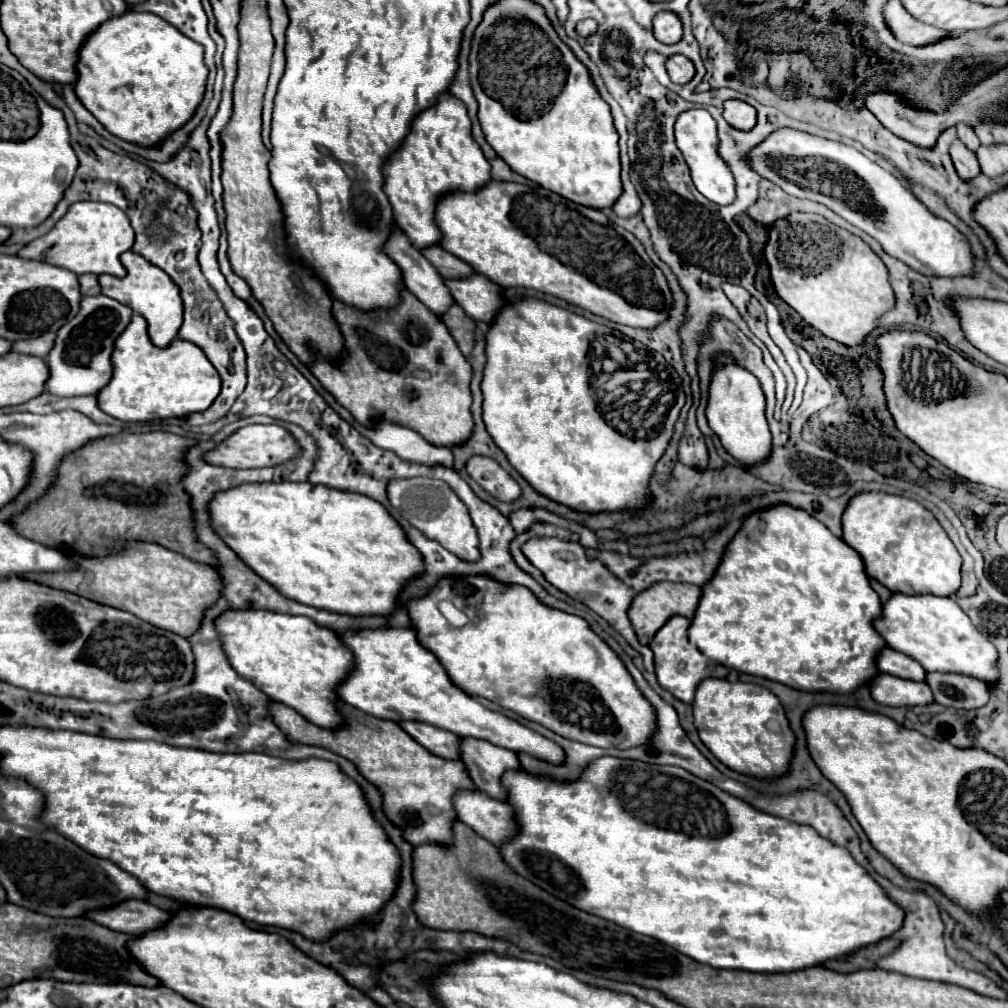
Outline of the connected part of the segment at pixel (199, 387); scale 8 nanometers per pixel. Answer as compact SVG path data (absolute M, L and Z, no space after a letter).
M138 313L132 315L130 325L126 327L126 331L114 343L112 365L114 365L114 375L112 375L110 383L106 387L102 387L102 391L98 391L96 399L98 399L98 407L104 413L108 413L108 415L112 415L120 421L140 421L140 423L144 423L144 421L154 421L154 419L186 417L190 413L208 409L220 393L220 375L198 345L194 345L190 341L184 341L184 339L174 339L164 349L156 347L146 333L146 321Z

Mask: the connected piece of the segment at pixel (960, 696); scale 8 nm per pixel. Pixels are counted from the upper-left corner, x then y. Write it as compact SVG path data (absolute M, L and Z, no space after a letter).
M928 673L928 675L926 675L926 683L928 683L930 689L934 691L936 703L940 703L940 705L944 705L944 707L972 711L972 709L984 707L984 705L988 703L988 699L990 699L988 687L982 685L982 681L974 681L972 677L958 677L958 675L954 675L954 673Z

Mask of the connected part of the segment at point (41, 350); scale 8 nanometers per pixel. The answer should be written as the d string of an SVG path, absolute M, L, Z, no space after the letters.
M40 335L40 337L34 337L34 339L22 339L22 341L12 343L12 351L24 353L24 355L44 357L50 351L52 341L54 341L54 335Z

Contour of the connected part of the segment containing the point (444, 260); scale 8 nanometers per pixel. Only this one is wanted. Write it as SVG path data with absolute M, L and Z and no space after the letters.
M426 249L424 257L428 257L432 261L432 265L436 265L436 269L442 273L444 279L464 279L464 277L472 277L476 271L462 259L458 259L456 255L448 253L446 249Z

